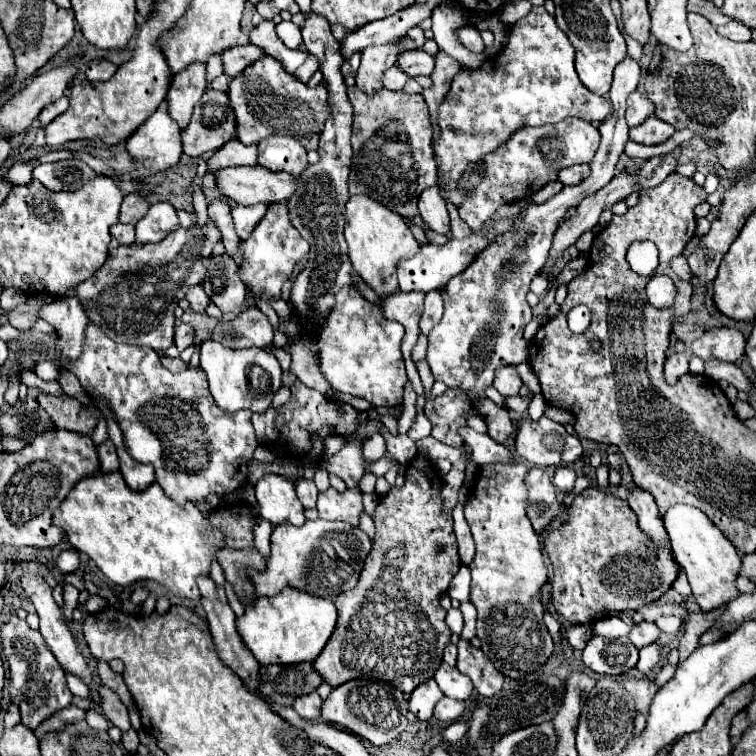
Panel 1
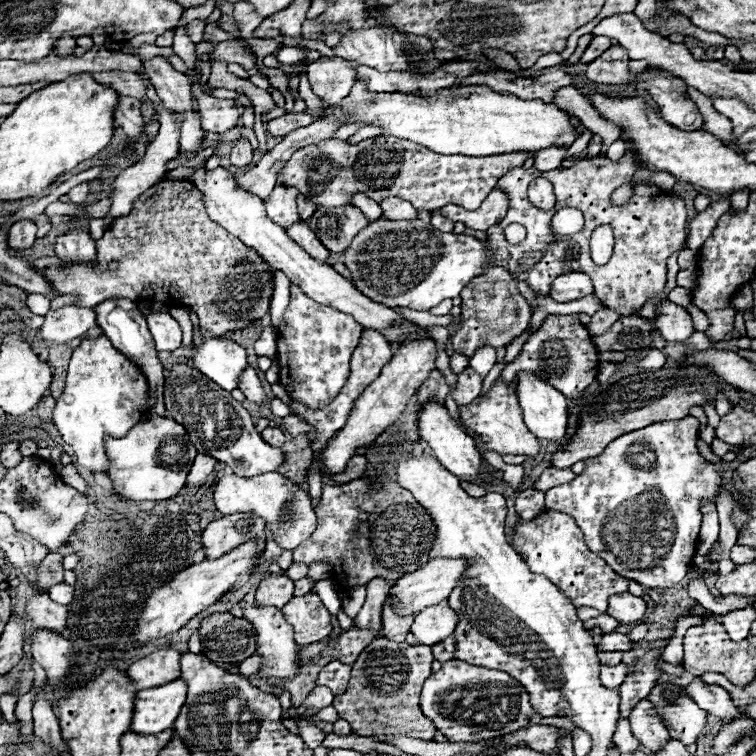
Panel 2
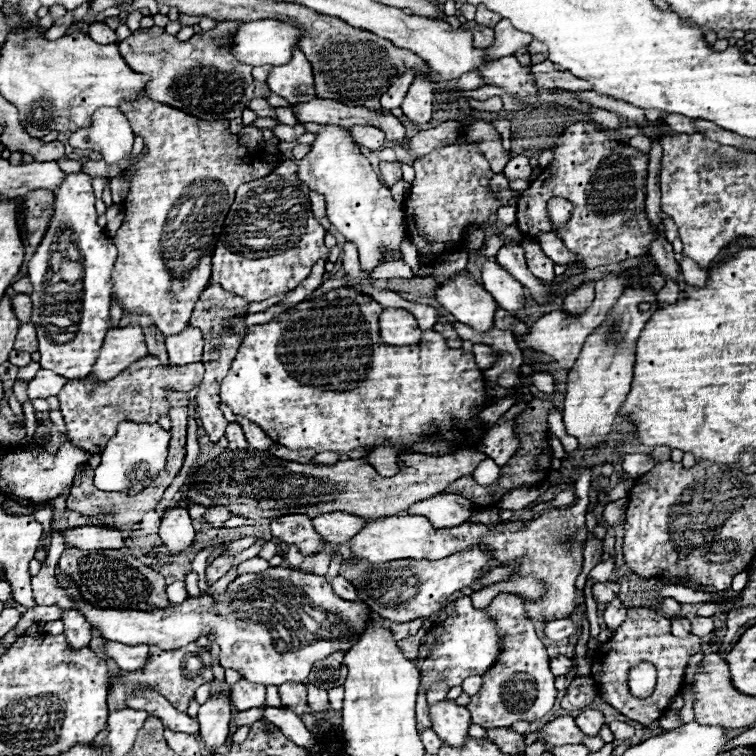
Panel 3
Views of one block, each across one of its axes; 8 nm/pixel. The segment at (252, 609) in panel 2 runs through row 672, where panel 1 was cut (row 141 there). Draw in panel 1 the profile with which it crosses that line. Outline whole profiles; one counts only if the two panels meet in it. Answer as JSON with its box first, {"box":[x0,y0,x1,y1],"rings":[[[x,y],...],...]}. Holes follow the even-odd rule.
{"box":[258,138,308,178],"rings":[[[266,138],[258,144],[258,150],[258,162],[268,170],[288,172],[298,178],[308,166],[306,150],[294,138]]]}

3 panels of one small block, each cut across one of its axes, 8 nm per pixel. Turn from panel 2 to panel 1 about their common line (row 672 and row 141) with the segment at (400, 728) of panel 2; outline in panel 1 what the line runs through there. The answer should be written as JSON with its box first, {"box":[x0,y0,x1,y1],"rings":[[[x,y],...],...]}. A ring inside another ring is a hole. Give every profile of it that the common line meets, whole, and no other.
{"box":[348,88,438,220],"rings":[[[382,88],[363,103],[363,92],[348,90],[353,107],[352,166],[348,178],[348,190],[352,194],[366,194],[376,202],[388,206],[404,220],[412,220],[418,214],[416,200],[428,188],[436,184],[438,172],[432,154],[432,126],[428,118],[428,106],[422,94],[392,92]]]}

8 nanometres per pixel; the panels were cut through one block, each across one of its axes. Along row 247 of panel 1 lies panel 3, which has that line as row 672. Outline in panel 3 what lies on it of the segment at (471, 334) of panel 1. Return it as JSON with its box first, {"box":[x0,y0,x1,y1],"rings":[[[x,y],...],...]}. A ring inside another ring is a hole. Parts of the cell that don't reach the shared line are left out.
{"box":[466,594,556,728],"rings":[[[498,594],[490,602],[488,612],[490,612],[490,616],[496,618],[496,624],[498,624],[498,628],[502,632],[502,656],[494,664],[492,672],[484,674],[484,684],[482,684],[480,692],[474,694],[470,704],[466,706],[470,710],[470,714],[472,714],[472,722],[480,724],[482,728],[510,728],[514,722],[520,722],[520,720],[532,722],[532,720],[538,720],[538,718],[546,716],[552,710],[554,700],[556,700],[554,676],[552,676],[552,672],[548,668],[550,658],[546,654],[546,648],[540,642],[540,638],[536,636],[530,618],[526,616],[524,600],[520,596],[516,596],[516,594]]]}

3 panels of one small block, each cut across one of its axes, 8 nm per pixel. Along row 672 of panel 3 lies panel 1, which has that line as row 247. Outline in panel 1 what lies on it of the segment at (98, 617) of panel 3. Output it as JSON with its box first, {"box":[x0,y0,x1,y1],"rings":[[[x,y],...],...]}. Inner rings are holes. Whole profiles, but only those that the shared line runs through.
{"box":[240,204,308,300],"rings":[[[270,204],[264,220],[254,228],[248,240],[240,242],[240,252],[244,256],[244,262],[240,266],[242,280],[252,288],[252,292],[258,292],[264,300],[270,300],[272,296],[280,298],[282,284],[290,278],[292,268],[298,260],[308,256],[308,242],[296,234],[296,228],[288,222],[288,212],[284,204]]]}

